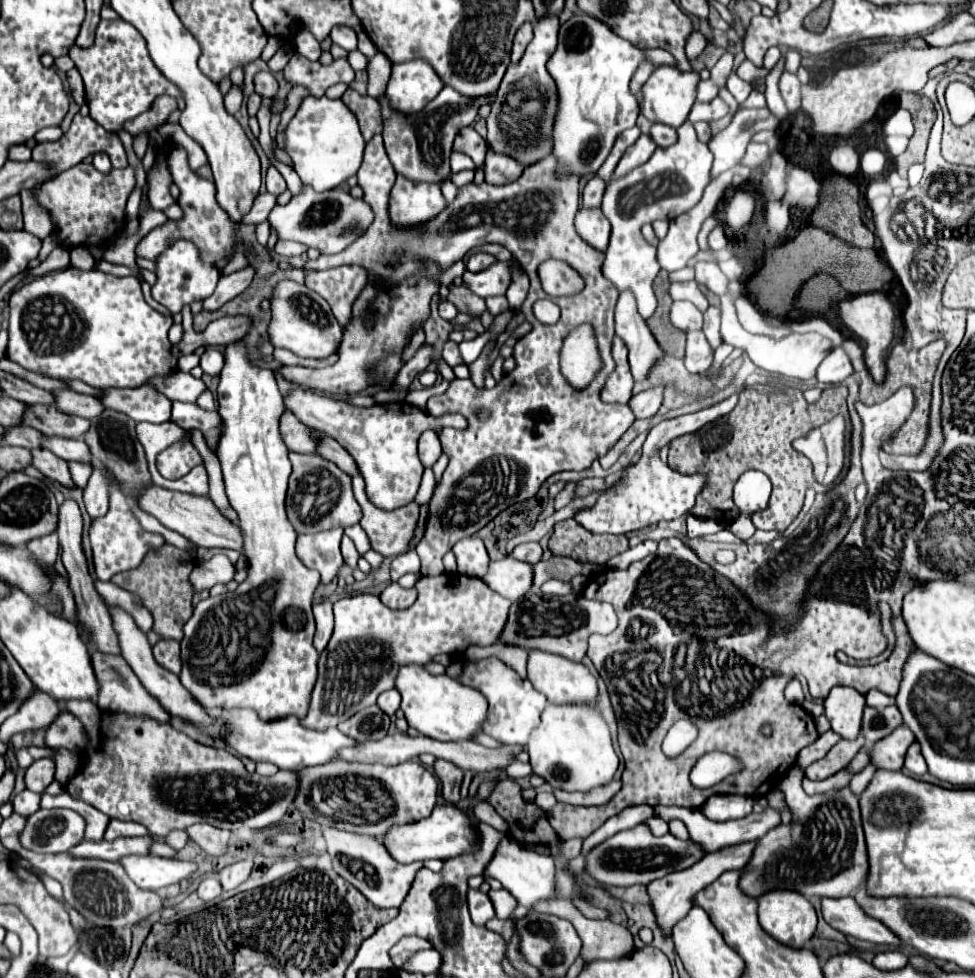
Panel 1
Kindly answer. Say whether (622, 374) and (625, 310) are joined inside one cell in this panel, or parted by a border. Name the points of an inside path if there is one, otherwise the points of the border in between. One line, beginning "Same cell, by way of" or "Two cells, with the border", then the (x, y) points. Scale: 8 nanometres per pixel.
Two cells, with the border (615, 336), (618, 336), (624, 342), (624, 345), (626, 345), (626, 347), (628, 348), (629, 366), (635, 381)

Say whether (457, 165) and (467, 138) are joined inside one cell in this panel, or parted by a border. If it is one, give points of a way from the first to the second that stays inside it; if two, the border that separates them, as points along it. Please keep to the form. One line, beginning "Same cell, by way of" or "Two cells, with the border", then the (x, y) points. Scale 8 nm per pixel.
Two cells, with the border (453, 152), (465, 153), (467, 156), (470, 156), (471, 159)

